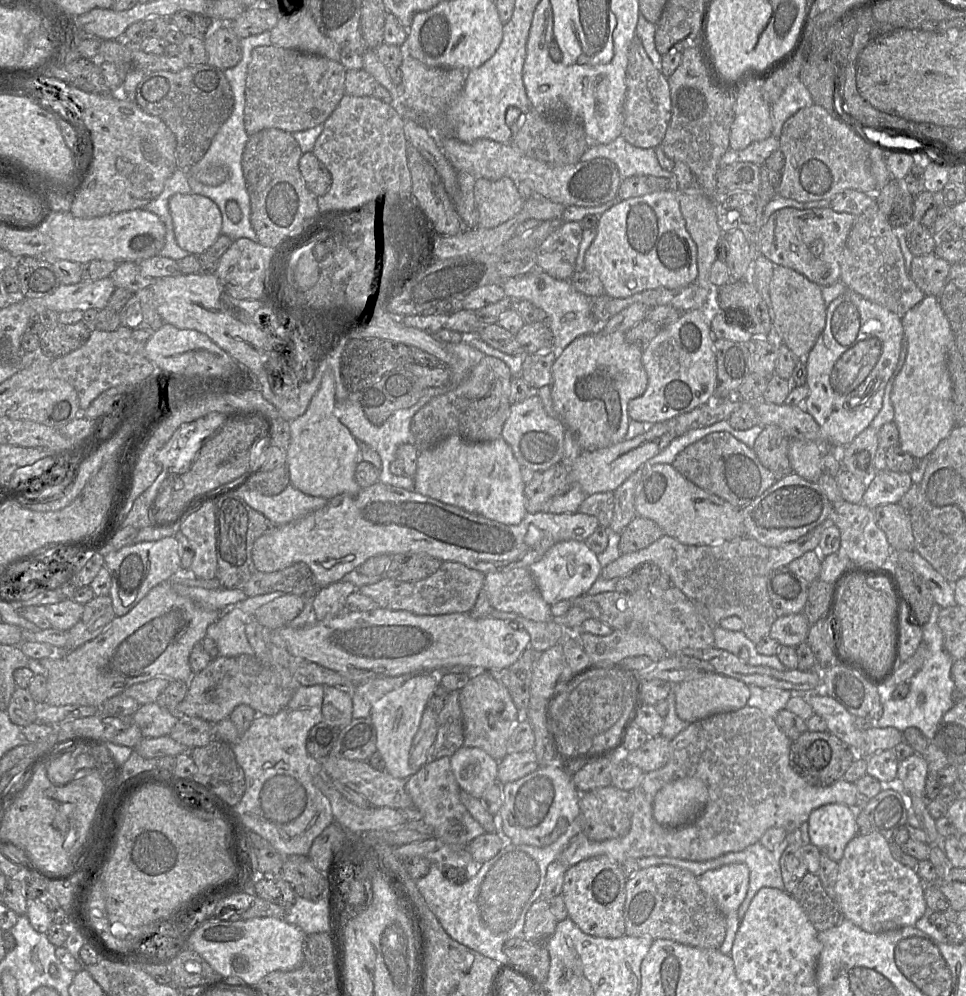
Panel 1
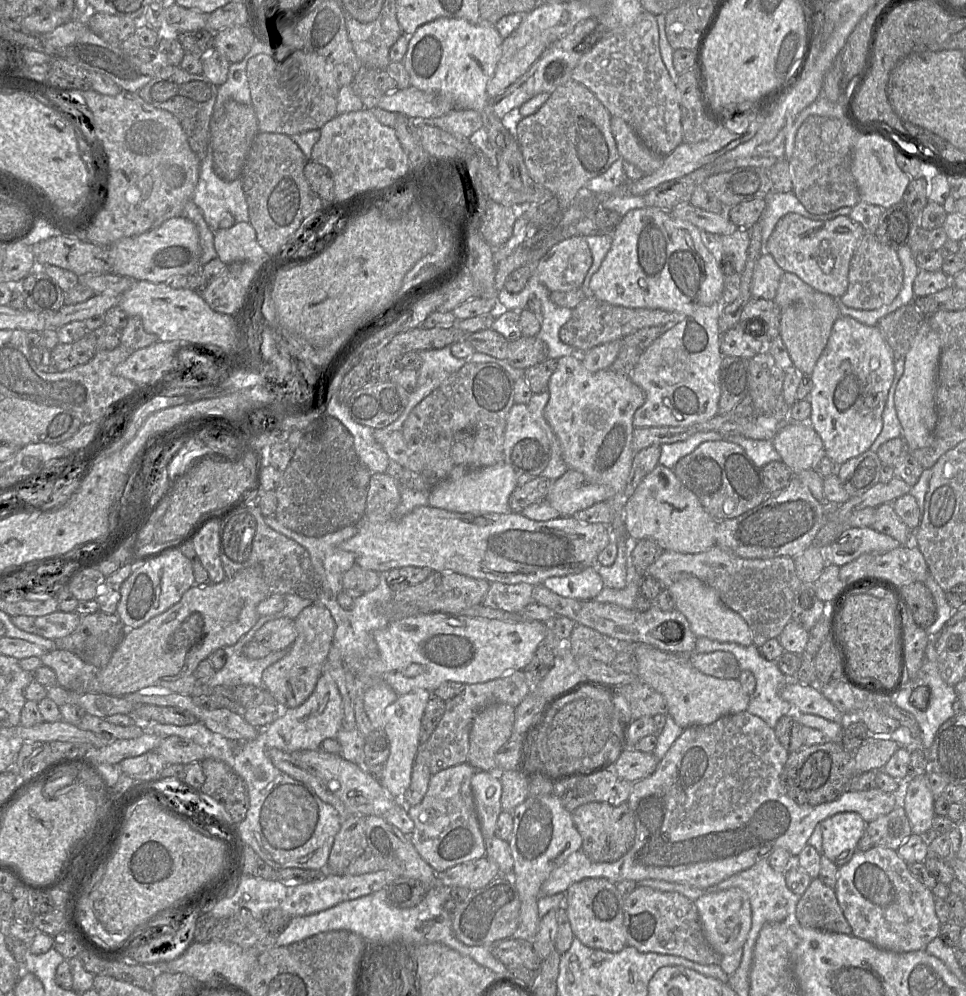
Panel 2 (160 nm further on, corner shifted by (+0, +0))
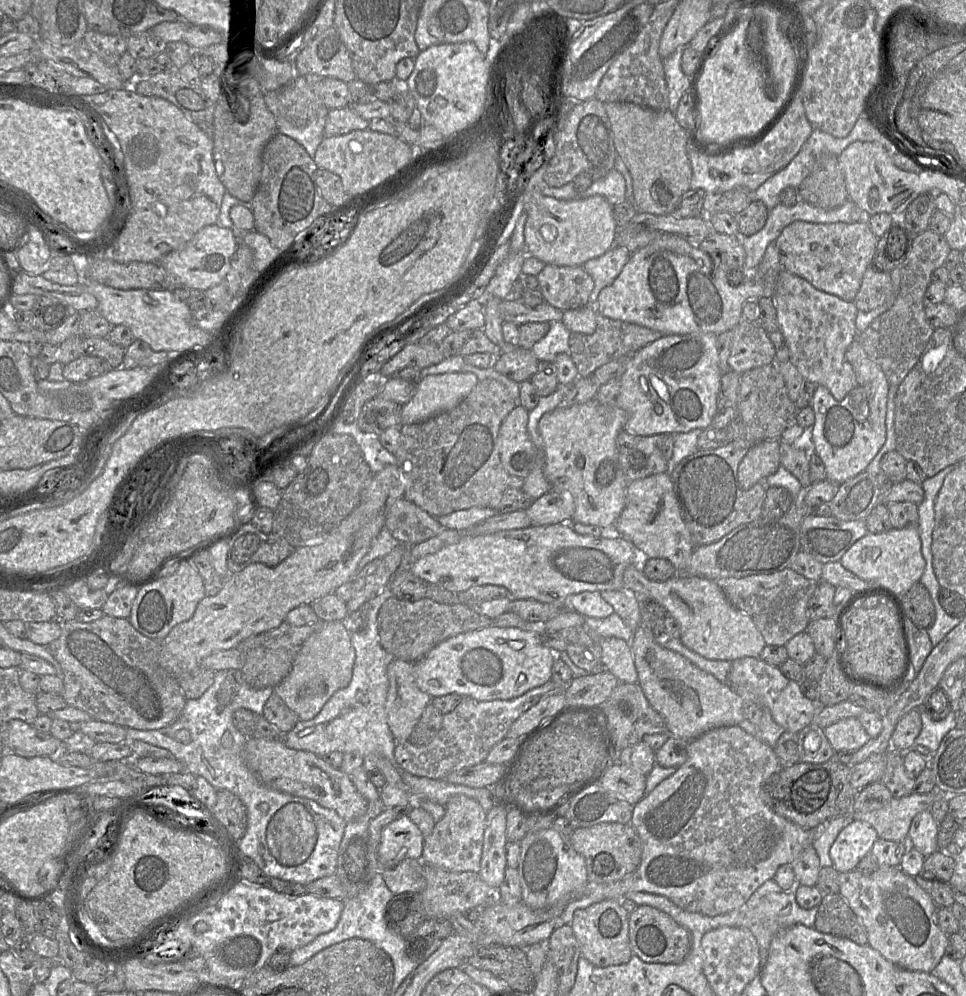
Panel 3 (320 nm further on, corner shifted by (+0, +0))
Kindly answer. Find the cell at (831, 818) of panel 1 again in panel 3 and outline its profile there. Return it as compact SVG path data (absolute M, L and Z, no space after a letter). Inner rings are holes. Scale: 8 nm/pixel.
M854 819L841 830L830 848L833 867L839 873L855 870L859 862L871 853L878 838L869 823Z

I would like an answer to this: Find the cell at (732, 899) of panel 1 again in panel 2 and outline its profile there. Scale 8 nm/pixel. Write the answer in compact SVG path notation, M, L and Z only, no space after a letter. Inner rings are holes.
M739 888L706 892L695 904L705 938L716 953L725 956L743 949L752 925L751 905L746 892Z

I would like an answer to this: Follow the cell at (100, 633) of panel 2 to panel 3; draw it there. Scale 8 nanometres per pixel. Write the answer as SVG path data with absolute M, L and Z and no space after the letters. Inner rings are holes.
M103 615L100 619L88 623L83 623L78 620L63 622L60 636L48 645L48 649L59 662L62 670L64 683L62 697L66 704L86 712L95 720L138 730L157 730L174 723L180 717L184 709L186 698L181 690L178 679L160 665L161 642L142 635L131 625L128 619Z

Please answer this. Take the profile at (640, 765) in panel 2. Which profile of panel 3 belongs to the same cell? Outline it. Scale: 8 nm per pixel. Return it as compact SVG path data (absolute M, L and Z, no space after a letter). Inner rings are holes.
M618 763L607 771L600 784L612 796L633 806L645 796L646 776Z

